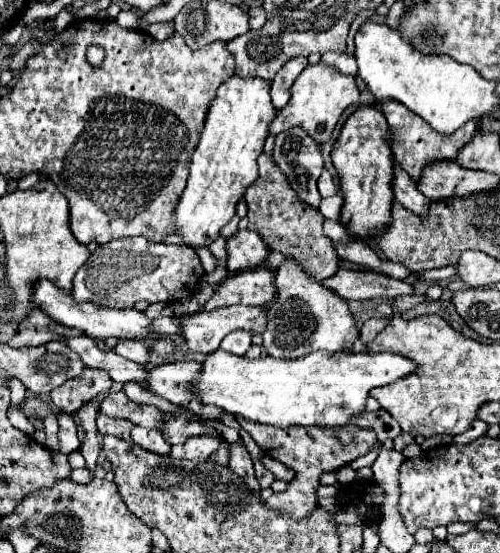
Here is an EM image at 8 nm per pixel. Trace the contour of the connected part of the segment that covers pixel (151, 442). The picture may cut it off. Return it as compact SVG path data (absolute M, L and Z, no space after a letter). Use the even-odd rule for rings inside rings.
M135 425L131 429L131 439L137 445L141 445L143 449L159 453L159 455L167 455L171 451L171 445L165 441L165 437L163 437L163 433L159 429L145 429L145 427Z

